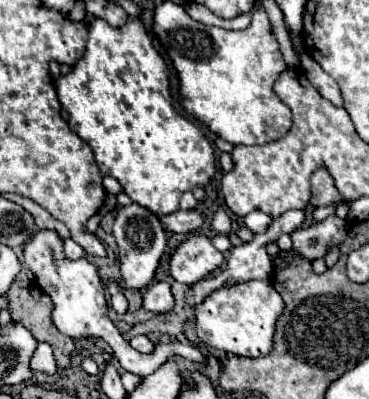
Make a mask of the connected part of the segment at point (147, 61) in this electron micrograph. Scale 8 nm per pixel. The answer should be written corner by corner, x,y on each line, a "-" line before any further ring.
128,16
122,26
110,26
104,18
92,18
88,28
90,38
86,52
68,74
56,80
58,100
70,116
68,126
94,150
100,172
104,176
114,176
136,204
152,210
154,214
176,212
184,192
206,188
210,184
210,178
216,174
216,146
196,122
174,110
170,70
154,48
140,16

